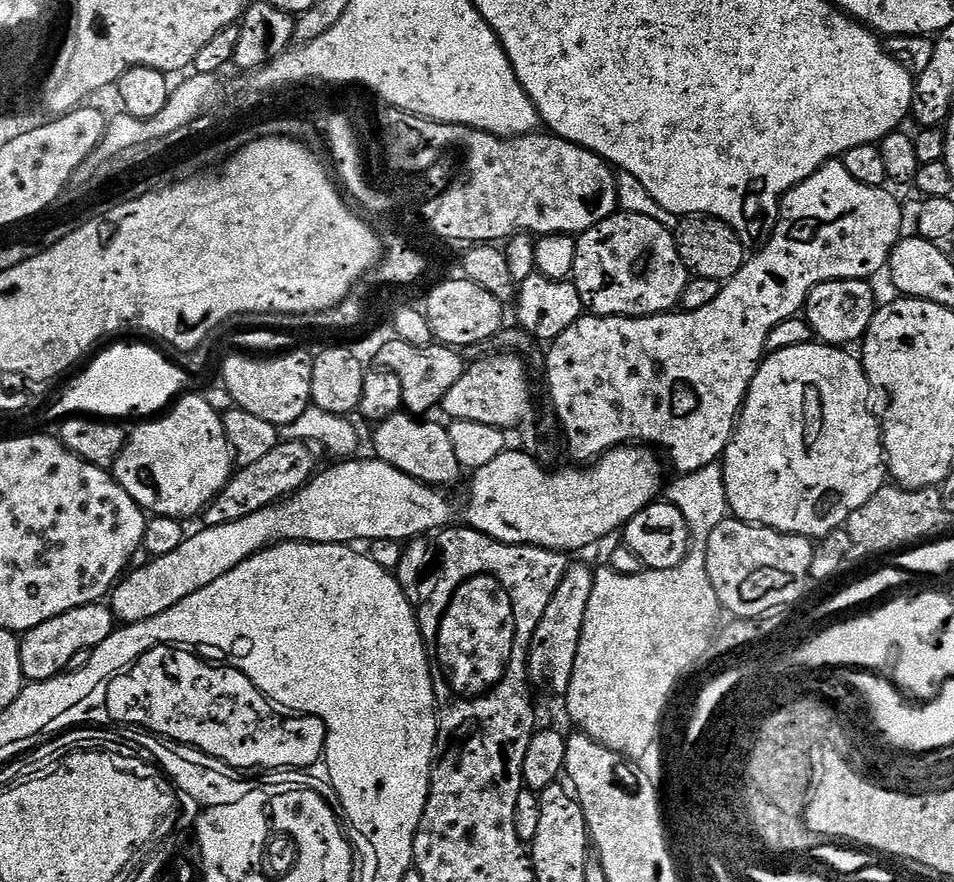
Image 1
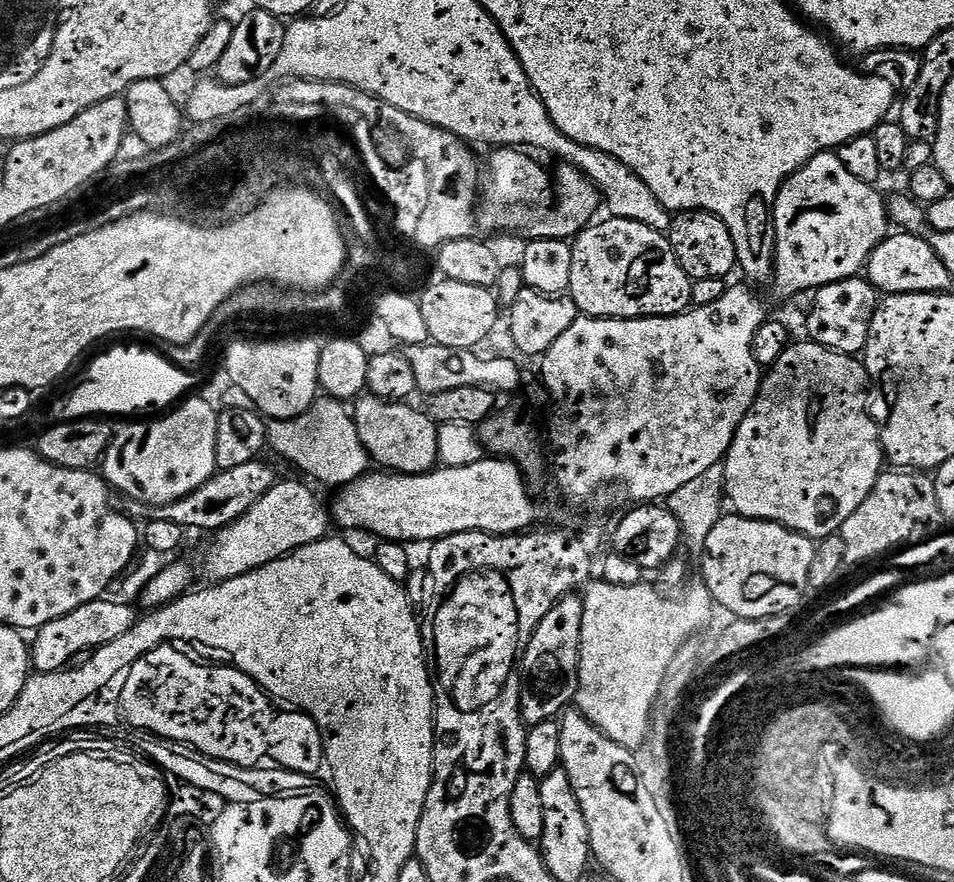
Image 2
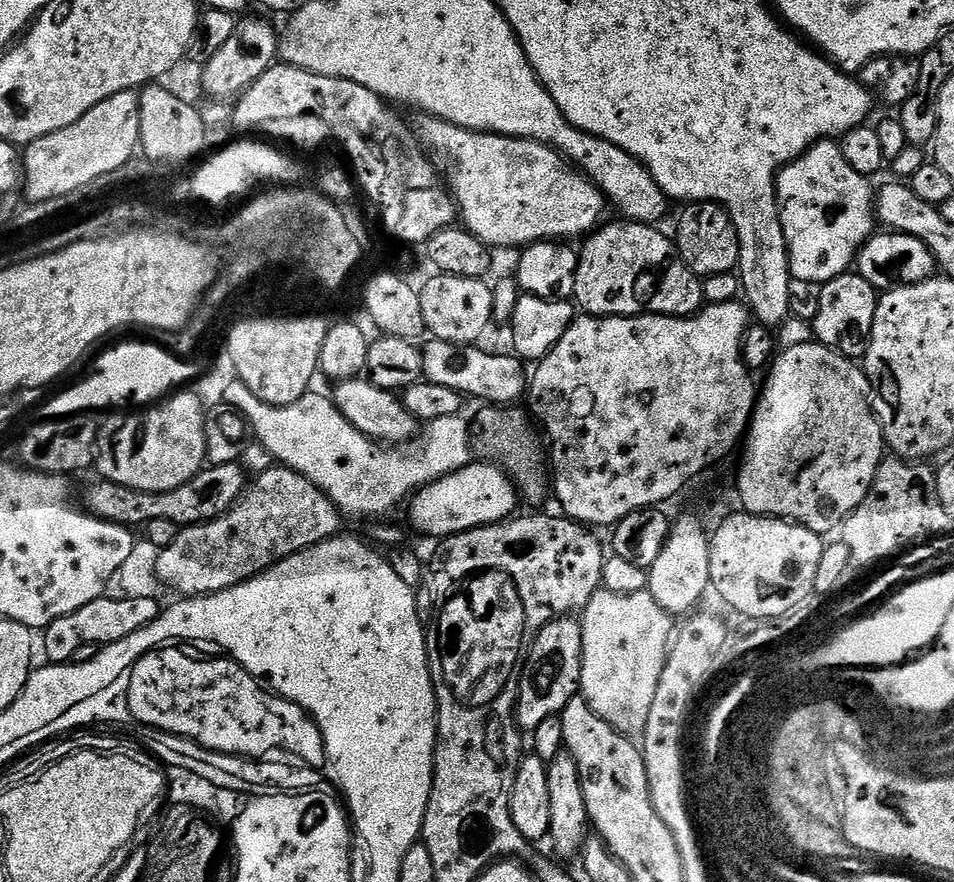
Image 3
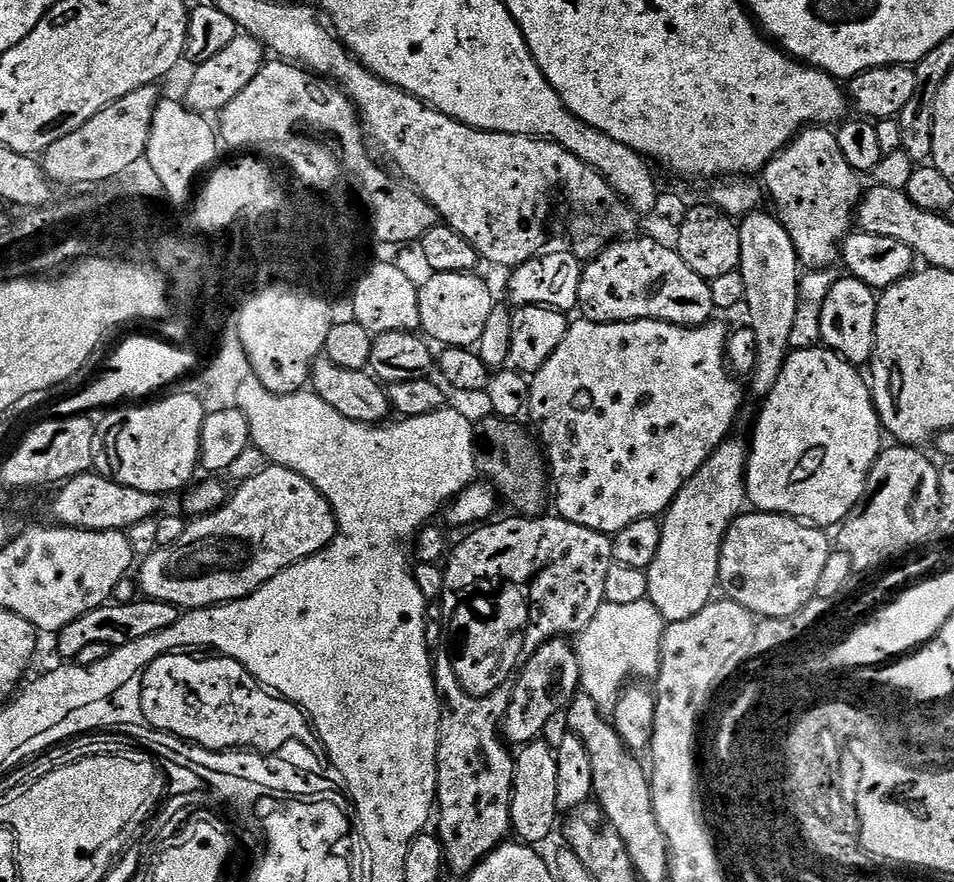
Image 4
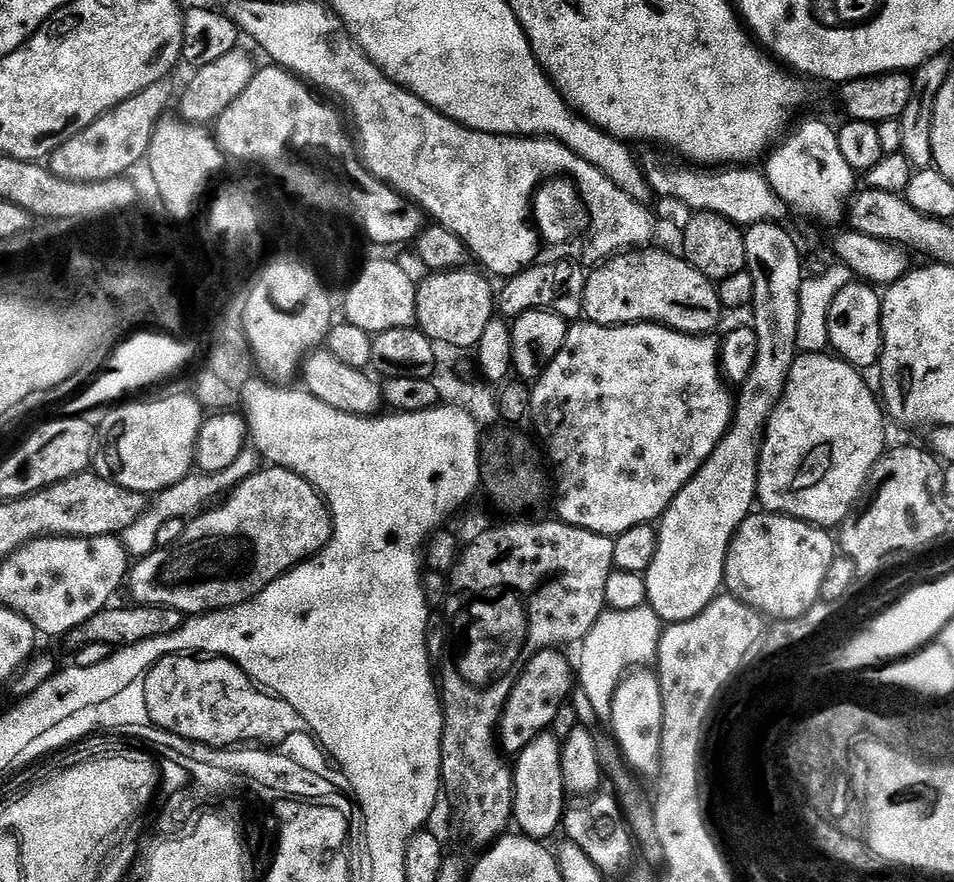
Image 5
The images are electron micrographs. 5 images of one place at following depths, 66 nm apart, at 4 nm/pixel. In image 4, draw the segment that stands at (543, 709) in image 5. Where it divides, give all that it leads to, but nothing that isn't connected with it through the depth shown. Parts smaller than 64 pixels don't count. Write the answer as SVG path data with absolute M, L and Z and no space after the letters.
M553 638L540 645L536 653L525 660L524 669L512 691L502 721L503 739L512 746L523 746L541 739L546 722L550 722L553 714L567 709L580 687L580 658L575 647L571 643L567 644L564 638Z

